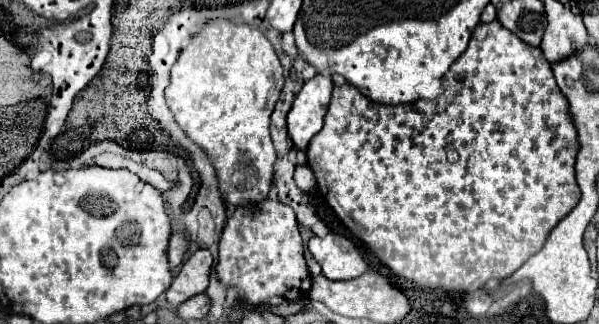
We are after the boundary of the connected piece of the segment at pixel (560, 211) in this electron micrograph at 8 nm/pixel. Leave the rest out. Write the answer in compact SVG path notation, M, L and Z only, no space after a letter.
M491 21L477 25L467 51L449 67L447 75L443 77L441 97L415 101L411 105L381 105L363 97L349 83L345 83L343 87L335 87L329 111L325 115L325 125L309 143L307 163L313 169L319 189L337 213L337 217L355 237L365 241L393 273L421 287L441 287L449 291L471 293L481 289L489 279L505 279L513 271L517 271L531 255L535 255L543 247L549 231L577 205L581 197L575 177L577 153L579 137L575 131L575 123L571 123L567 97L563 97L555 83L551 63L543 59L543 51L539 47L523 43L517 35L511 35L511 31L507 31L499 21Z

